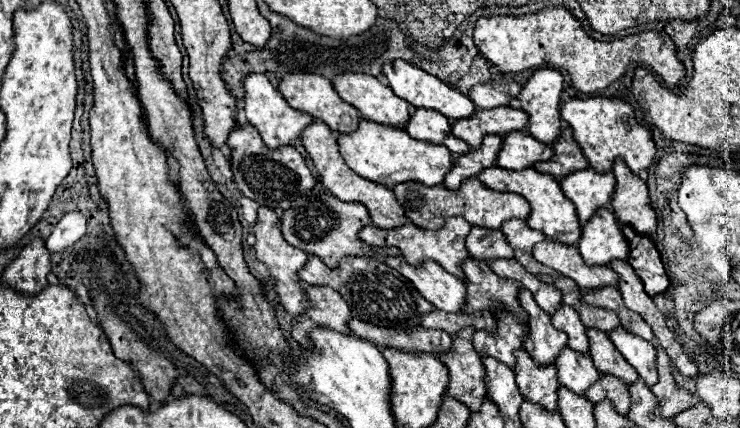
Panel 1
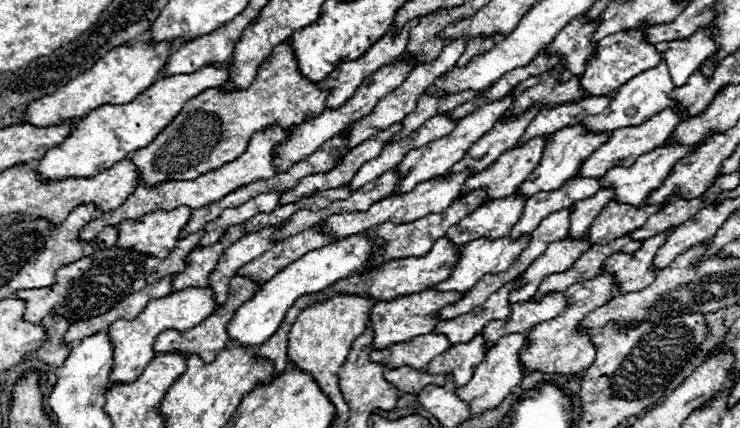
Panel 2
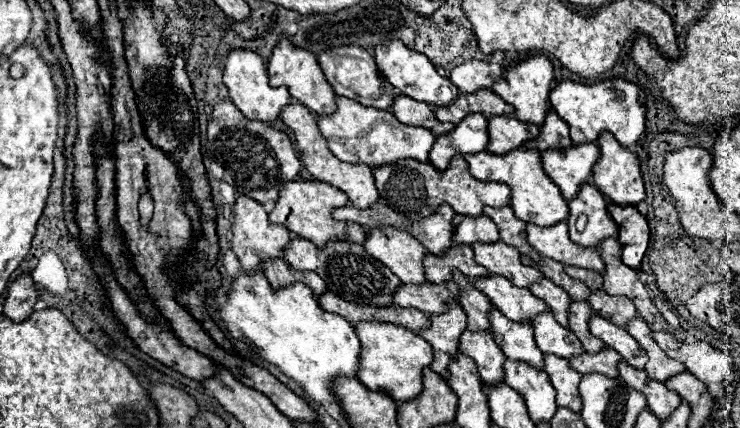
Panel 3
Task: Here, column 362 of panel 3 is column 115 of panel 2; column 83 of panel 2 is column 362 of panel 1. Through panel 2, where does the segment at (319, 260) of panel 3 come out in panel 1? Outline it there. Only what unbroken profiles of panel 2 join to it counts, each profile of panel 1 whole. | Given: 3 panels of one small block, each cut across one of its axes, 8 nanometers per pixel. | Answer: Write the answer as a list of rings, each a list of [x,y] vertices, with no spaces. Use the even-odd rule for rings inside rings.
[[[310,256],[308,264],[298,272],[300,280],[310,286],[330,286],[342,294],[348,302],[352,316],[364,322],[372,322],[378,326],[388,326],[392,330],[412,330],[412,326],[420,326],[420,318],[430,314],[434,306],[420,296],[420,292],[408,282],[408,278],[400,276],[400,272],[386,266],[376,258],[344,258],[336,270],[328,270],[320,262],[320,258]]]

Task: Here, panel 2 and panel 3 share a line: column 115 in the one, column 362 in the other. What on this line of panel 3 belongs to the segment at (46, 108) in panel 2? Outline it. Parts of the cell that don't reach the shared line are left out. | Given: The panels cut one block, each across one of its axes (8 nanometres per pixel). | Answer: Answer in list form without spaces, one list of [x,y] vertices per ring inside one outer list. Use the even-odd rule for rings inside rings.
[[[360,46],[332,48],[328,52],[322,52],[318,56],[318,62],[322,66],[326,80],[332,84],[336,96],[346,96],[346,98],[352,98],[364,106],[374,106],[380,110],[392,108],[396,90],[392,90],[392,86],[388,86],[388,82],[384,82],[384,76],[380,74],[374,58],[364,48],[360,48]]]

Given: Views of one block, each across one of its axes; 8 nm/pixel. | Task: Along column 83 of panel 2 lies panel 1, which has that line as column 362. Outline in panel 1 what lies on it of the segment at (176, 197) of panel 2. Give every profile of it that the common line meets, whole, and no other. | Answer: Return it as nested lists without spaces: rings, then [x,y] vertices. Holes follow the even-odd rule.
[[[448,218],[446,226],[440,230],[422,230],[422,228],[416,228],[414,224],[404,224],[404,226],[394,228],[394,230],[380,230],[372,224],[368,224],[360,230],[360,238],[372,246],[396,246],[396,248],[400,248],[402,256],[412,266],[420,266],[424,260],[434,260],[446,272],[450,272],[458,278],[464,278],[464,272],[460,270],[460,266],[470,256],[468,248],[466,248],[466,236],[470,234],[470,228],[472,228],[472,224],[466,222],[464,218]]]

